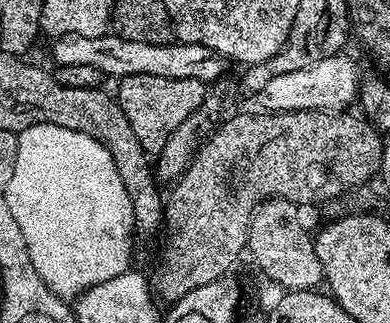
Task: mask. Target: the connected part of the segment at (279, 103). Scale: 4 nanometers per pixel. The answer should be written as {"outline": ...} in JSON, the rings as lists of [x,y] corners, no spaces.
{"outline":[[[344,54],[327,56],[322,62],[314,62],[306,70],[293,70],[291,74],[278,74],[278,78],[270,78],[266,86],[258,93],[260,108],[266,112],[297,112],[298,110],[314,110],[315,112],[335,112],[347,109],[348,103],[358,96],[358,79],[356,68],[344,57]]]}

